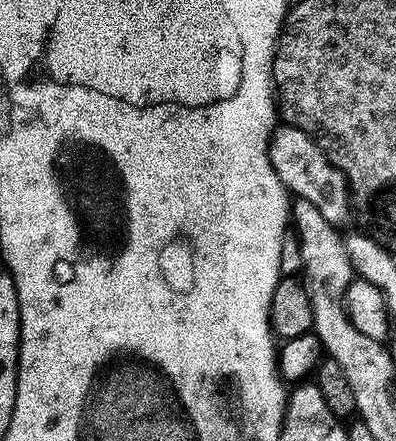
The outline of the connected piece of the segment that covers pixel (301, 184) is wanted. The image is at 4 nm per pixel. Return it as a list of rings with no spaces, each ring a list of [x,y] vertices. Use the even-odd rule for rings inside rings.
[[[280,125],[272,132],[268,141],[268,156],[278,173],[278,177],[284,182],[285,187],[296,199],[310,201],[333,225],[341,225],[348,219],[348,207],[350,208],[350,192],[348,180],[334,164],[329,161],[324,150],[302,129]]]

